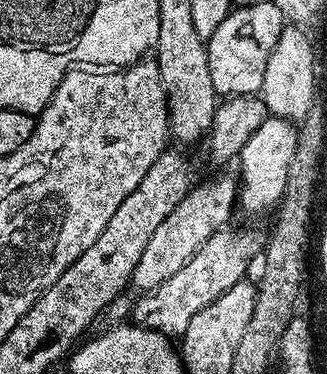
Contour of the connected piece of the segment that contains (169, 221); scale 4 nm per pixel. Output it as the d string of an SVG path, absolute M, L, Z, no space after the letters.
M226 175L201 183L190 188L184 201L180 201L180 205L176 205L176 209L172 209L172 213L164 217L156 233L152 233L147 247L144 248L144 257L140 257L140 265L136 265L134 270L132 287L133 290L136 289L135 292L155 291L193 257L196 249L200 249L200 245L204 245L204 241L208 241L212 233L223 230L229 224L226 222L229 221L234 207L236 211L236 204L240 199L239 184L235 180L233 183Z

